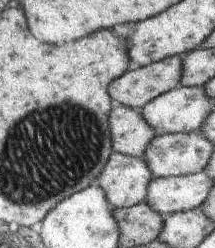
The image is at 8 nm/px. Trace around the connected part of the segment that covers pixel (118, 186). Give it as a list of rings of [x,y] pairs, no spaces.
[[[112,151],[95,184],[106,191],[113,208],[129,208],[144,201],[148,182],[154,179],[143,159]]]

